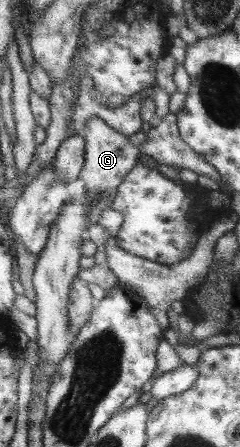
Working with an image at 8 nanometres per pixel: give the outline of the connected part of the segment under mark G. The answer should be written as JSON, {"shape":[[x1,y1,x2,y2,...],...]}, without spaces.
{"shape":[[91,116,85,122,80,135,85,142,85,150,84,163,78,178,85,183,83,196,86,196,87,223,93,225,99,221,99,215,103,209,113,208,112,199,116,193,116,187,123,179,123,175,135,166,140,152,137,147,129,143,126,136,115,132,97,116]]}

